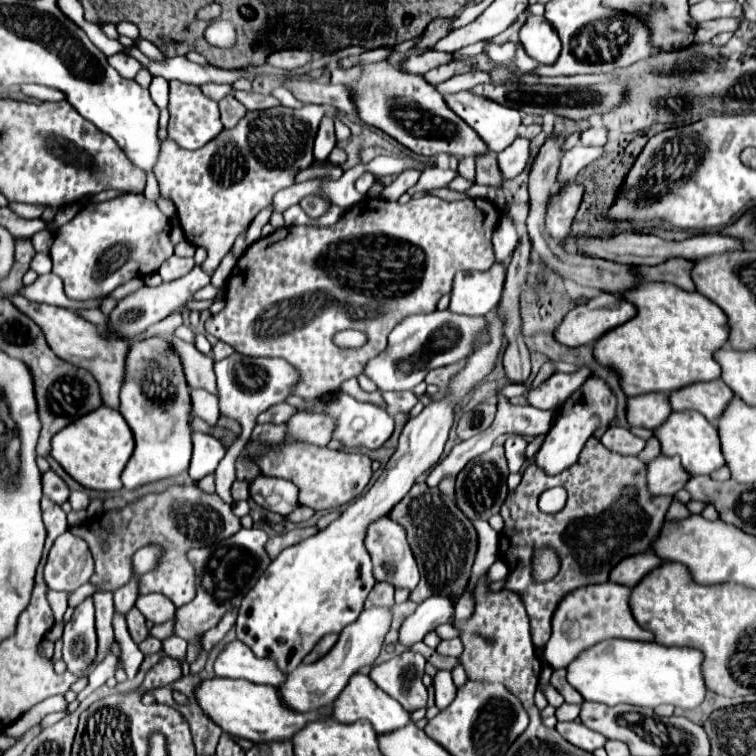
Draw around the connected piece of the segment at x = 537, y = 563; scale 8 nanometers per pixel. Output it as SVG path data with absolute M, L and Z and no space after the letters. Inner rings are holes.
M551 548L535 550L532 562L534 582L547 582L559 570L557 554Z

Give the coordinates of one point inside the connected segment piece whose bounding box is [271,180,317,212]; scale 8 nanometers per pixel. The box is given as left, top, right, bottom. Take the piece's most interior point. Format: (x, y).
(282, 200)

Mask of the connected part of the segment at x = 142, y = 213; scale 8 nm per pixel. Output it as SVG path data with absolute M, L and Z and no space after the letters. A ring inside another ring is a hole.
M121 194L113 200L87 206L71 222L61 226L55 234L51 248L53 272L65 282L65 294L71 300L89 300L113 292L123 282L151 274L159 268L163 260L173 254L173 244L169 240L169 220L159 212L157 204L149 202L143 194Z

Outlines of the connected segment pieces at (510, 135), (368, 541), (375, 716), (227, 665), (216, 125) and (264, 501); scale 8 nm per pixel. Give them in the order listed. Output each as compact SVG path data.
M469 92L445 94L445 102L481 136L481 140L493 152L505 150L509 144L513 144L513 140L519 138L521 114L515 108L501 106Z
M381 516L373 524L369 524L367 536L365 536L365 548L367 548L367 552L371 554L371 560L373 560L373 576L375 576L375 580L387 580L395 588L403 586L403 588L413 590L417 586L417 582L419 582L417 562L415 562L413 552L409 548L407 532L405 532L405 528L401 524L393 522L389 516Z
M365 674L351 676L351 680L345 686L345 690L341 692L341 696L337 696L337 700L333 702L333 714L335 714L335 720L339 720L341 724L353 724L357 720L369 720L377 734L389 734L389 732L395 732L397 728L403 728L403 726L413 722L411 712L407 712L391 696L381 692L381 688L377 688L373 684L373 680Z
M239 640L227 644L227 648L215 660L215 674L219 678L245 678L253 684L271 684L281 686L287 680L275 660L257 658L245 644Z
M171 80L169 86L171 86L171 90L169 90L171 120L169 120L169 128L167 128L169 136L181 148L187 148L187 150L197 150L197 148L205 146L209 140L213 140L223 130L223 124L219 120L217 102L211 100L209 96L205 96L201 92L201 88L195 86L195 84L185 84L185 82L179 82L179 80Z
M257 476L253 480L251 498L269 512L289 516L299 506L299 488L283 478Z

